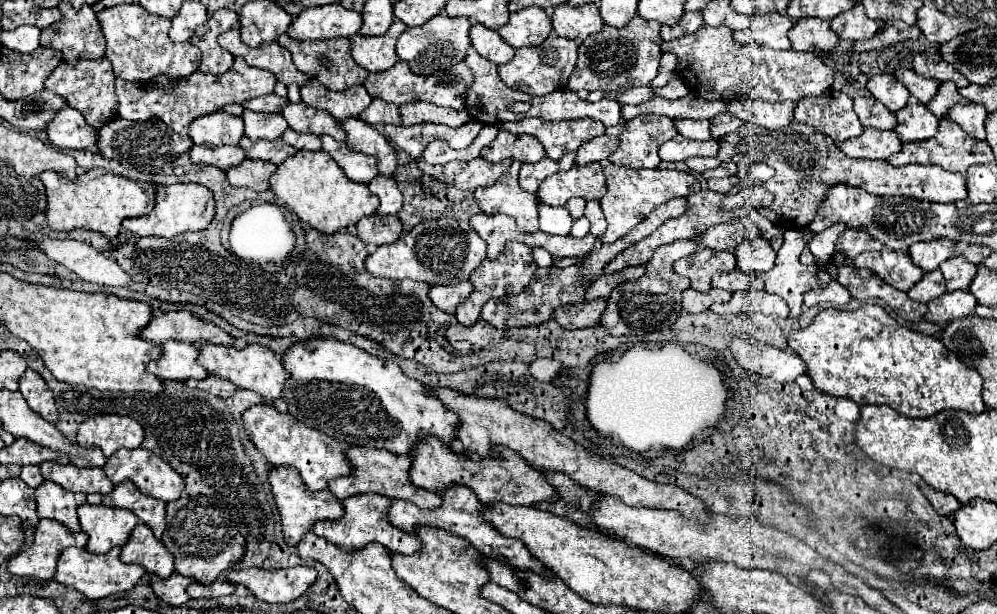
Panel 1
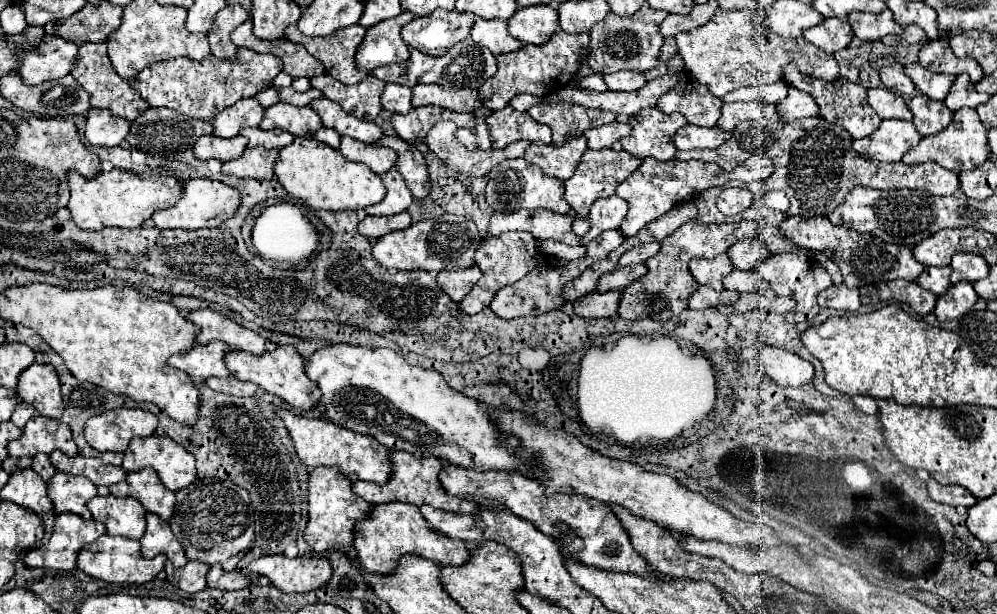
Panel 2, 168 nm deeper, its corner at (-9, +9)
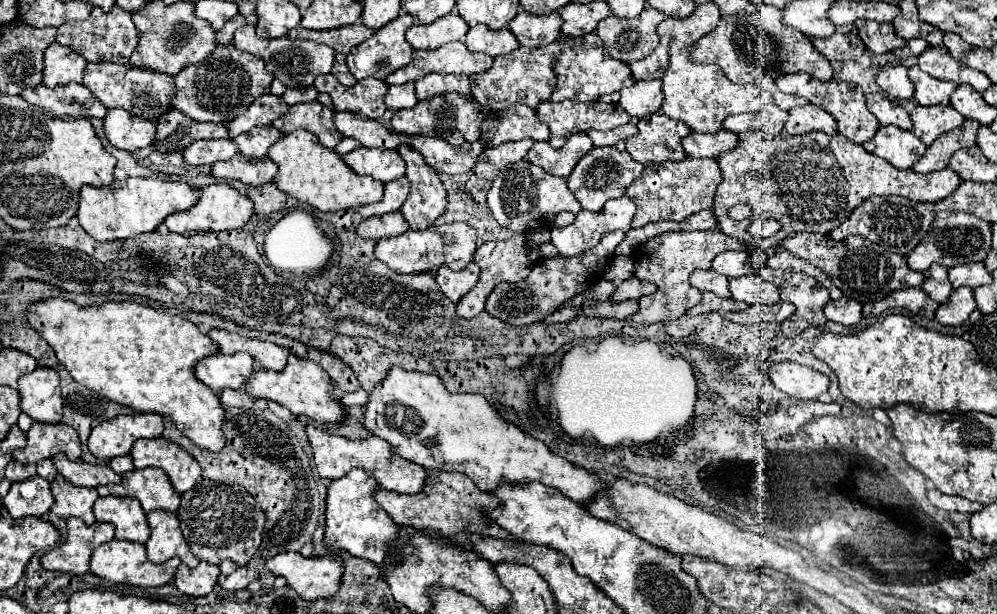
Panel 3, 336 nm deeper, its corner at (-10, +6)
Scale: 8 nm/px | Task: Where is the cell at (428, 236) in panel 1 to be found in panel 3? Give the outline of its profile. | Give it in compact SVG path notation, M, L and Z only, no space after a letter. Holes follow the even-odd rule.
M444 221L434 225L428 231L406 231L398 237L386 237L376 243L374 255L382 263L386 263L396 273L420 273L420 271L434 271L442 265L450 269L464 269L472 261L472 253L478 247L476 229L456 223L456 221Z

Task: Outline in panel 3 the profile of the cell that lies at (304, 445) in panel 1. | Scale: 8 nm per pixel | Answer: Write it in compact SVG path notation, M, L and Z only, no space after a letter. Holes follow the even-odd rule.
M312 425L306 427L306 433L308 433L310 445L314 449L314 461L316 461L320 477L340 479L348 471L352 471L354 467L362 467L378 479L378 485L382 489L390 489L390 491L396 491L396 493L416 495L426 485L426 477L428 477L426 469L408 461L408 459L404 459L404 457L400 457L398 453L394 453L394 449L380 437L372 435L364 441L350 441L346 437L338 437L338 435L330 435L330 433L324 433L320 429L314 429Z

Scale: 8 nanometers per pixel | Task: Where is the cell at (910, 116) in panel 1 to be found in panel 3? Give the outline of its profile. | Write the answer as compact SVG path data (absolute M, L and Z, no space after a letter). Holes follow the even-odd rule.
M932 105L932 107L916 107L910 113L910 119L914 123L912 133L924 143L930 145L936 137L940 137L942 133L948 133L950 129L962 125L964 117L960 117L960 113L956 113L956 109L952 109L950 105Z

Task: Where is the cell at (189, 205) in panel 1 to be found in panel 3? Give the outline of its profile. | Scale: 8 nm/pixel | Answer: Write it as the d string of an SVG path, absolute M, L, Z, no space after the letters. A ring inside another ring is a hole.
M214 183L208 185L200 191L200 201L198 205L194 205L188 211L182 213L172 213L166 217L166 227L172 233L180 233L180 235L196 235L196 233L208 233L208 231L232 231L232 229L240 229L248 223L248 219L254 213L254 205L252 199L246 195L240 195L234 187L224 185L224 183Z

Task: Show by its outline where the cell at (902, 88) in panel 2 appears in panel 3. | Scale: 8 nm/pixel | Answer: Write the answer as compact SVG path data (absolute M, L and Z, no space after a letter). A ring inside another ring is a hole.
M886 67L876 75L878 87L892 99L910 99L914 95L914 83L908 79L906 67Z

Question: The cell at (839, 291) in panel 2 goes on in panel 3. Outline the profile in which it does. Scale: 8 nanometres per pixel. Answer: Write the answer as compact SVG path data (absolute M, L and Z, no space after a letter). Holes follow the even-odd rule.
M840 297L836 301L826 303L824 315L828 317L828 321L836 321L846 327L852 327L852 325L858 325L862 319L862 305L854 299Z

